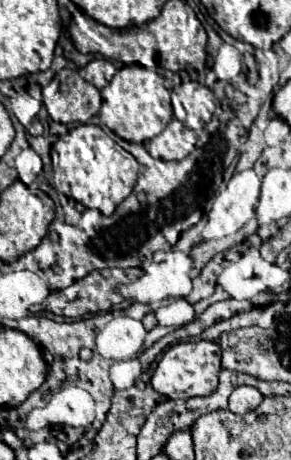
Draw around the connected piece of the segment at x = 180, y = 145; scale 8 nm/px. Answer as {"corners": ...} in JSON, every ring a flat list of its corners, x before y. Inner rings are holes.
{"corners":[[172,119,168,127,156,135,154,139,146,141,146,149,154,159,164,161,180,161,192,153,196,145,196,135,192,129,182,125,178,119]]}

